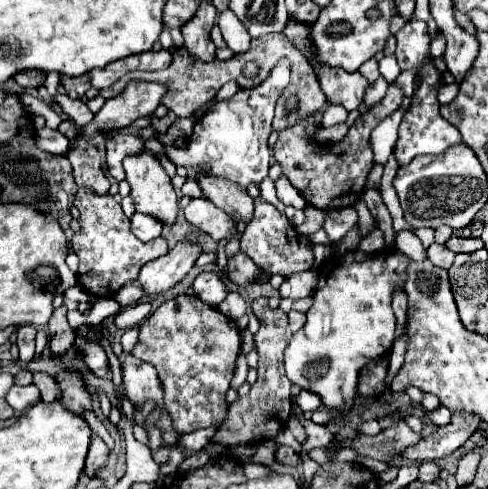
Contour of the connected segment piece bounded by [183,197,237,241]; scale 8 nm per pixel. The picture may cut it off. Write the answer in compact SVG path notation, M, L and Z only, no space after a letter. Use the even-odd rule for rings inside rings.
M205 197L193 199L185 209L183 215L189 223L197 225L199 229L203 229L207 235L211 235L215 241L221 239L231 239L237 229L233 225L233 221L229 219L229 215L225 215L225 211L221 211L215 203L211 203Z

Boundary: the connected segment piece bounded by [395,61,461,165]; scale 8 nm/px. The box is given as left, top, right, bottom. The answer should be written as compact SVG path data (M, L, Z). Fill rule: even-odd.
M427 61L423 67L419 67L419 75L421 75L421 85L413 95L411 107L407 109L401 127L399 127L399 141L395 145L395 157L401 165L409 163L415 155L423 155L423 153L439 153L445 151L451 145L461 143L461 133L457 131L457 127L453 127L449 121L445 121L439 115L439 101L437 101L437 91L441 87L441 73L435 69L433 61Z

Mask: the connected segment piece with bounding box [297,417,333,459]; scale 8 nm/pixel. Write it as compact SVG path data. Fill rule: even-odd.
M304 417L297 419L305 427L305 431L307 431L307 441L305 441L303 453L301 453L301 459L307 459L305 451L309 451L313 447L325 447L325 445L329 445L329 441L333 439L333 435L323 425L315 425L315 423L311 423L309 419L305 419Z

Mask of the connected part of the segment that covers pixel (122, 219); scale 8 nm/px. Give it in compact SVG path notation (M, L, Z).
M79 189L75 197L75 207L79 209L81 229L73 235L71 243L79 257L77 279L79 285L97 297L113 297L127 281L135 281L141 267L153 259L159 259L169 251L163 237L149 243L139 241L129 229L129 217L125 217L121 205L111 195L95 195L91 189Z

